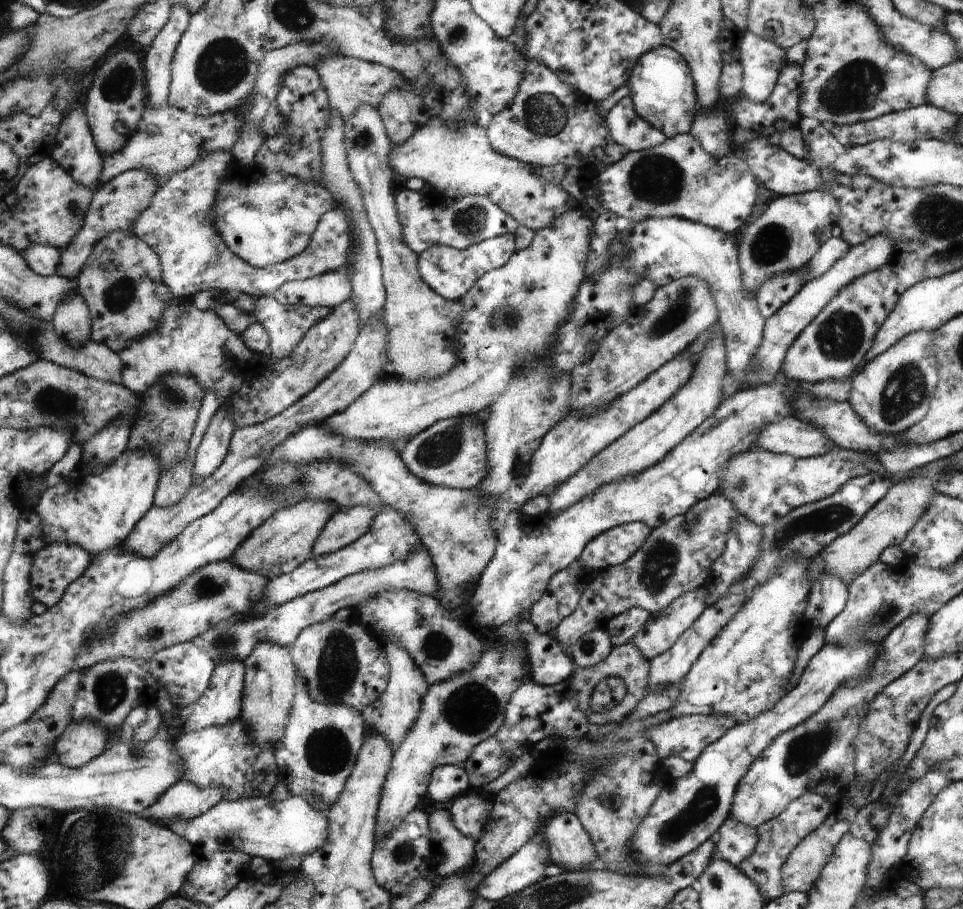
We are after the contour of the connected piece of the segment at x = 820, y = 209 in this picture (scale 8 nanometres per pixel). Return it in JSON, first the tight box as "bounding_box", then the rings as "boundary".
{"bounding_box":[740,188,840,294],"boundary":[[[826,188],[772,200],[762,215],[740,233],[740,265],[748,292],[755,294],[772,276],[806,266],[832,237],[832,228],[839,224],[840,214],[839,198]]]}

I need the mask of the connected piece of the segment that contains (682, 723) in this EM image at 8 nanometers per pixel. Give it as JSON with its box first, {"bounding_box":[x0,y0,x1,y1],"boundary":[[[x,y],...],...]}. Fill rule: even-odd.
{"bounding_box":[647,715,739,762],"boundary":[[[692,715],[670,718],[664,724],[648,730],[647,737],[652,741],[658,750],[658,759],[669,756],[684,758],[688,762],[696,762],[706,746],[714,744],[718,738],[726,735],[731,728],[739,724],[738,720],[732,720],[732,716],[714,715]]]}

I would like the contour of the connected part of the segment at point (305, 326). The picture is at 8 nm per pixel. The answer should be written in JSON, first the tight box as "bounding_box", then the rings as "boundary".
{"bounding_box":[252,297,331,357],"boundary":[[[259,297],[252,312],[255,320],[268,328],[271,337],[271,352],[274,357],[290,356],[302,337],[320,320],[331,314],[326,307],[284,306],[275,298]]]}

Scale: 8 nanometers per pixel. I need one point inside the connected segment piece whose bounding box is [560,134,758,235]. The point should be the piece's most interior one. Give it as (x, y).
(676, 179)

